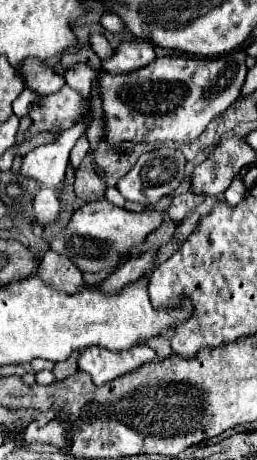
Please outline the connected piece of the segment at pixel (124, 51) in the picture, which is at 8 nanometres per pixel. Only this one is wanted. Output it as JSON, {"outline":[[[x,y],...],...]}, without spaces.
{"outline":[[[131,40],[131,42],[121,42],[113,56],[107,60],[101,60],[103,70],[109,72],[133,72],[139,70],[141,66],[147,66],[149,62],[155,60],[155,50],[149,42],[139,42],[139,40]]]}

